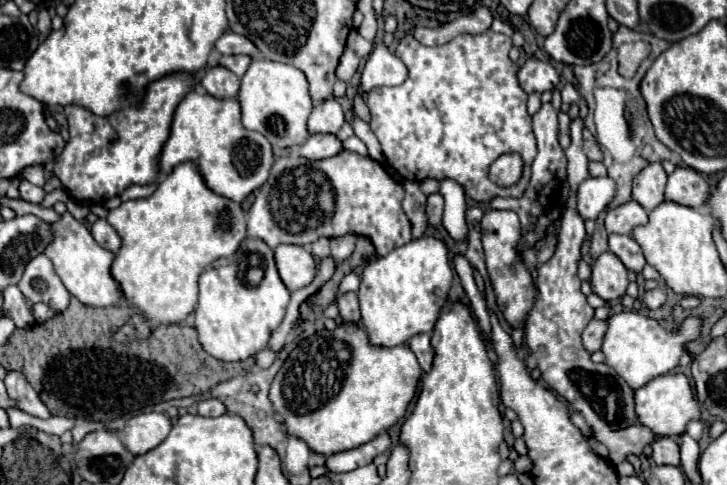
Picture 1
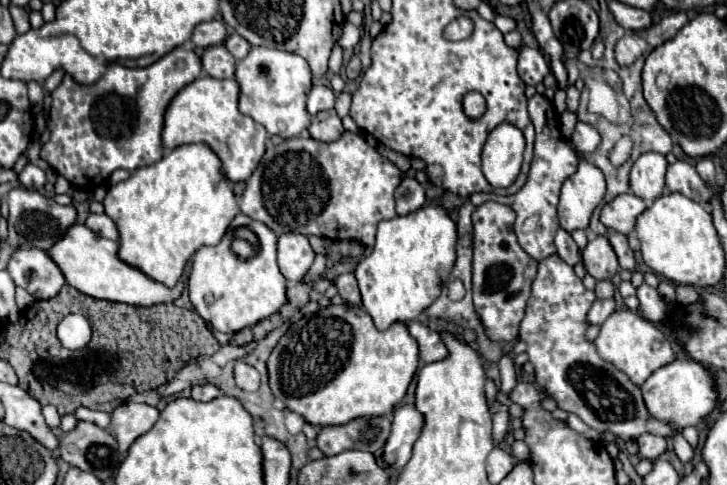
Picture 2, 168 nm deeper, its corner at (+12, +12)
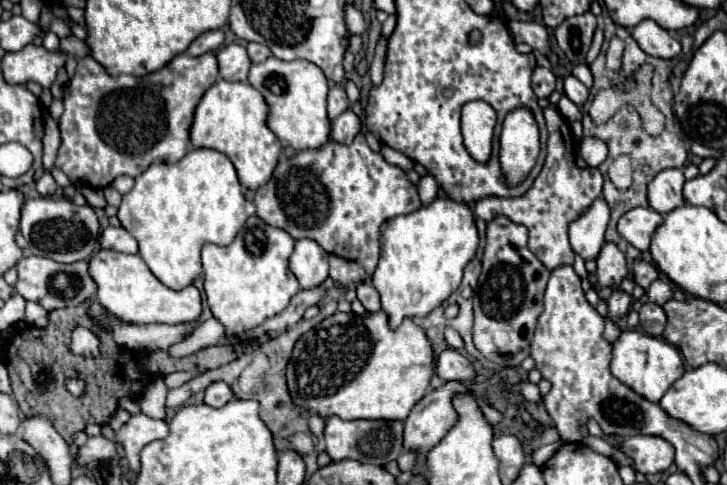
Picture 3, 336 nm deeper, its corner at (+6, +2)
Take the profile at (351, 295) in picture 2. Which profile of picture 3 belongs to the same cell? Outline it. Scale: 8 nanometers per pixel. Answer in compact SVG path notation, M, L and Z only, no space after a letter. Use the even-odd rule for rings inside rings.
M360 282L360 284L356 286L356 294L358 294L358 300L362 302L362 306L364 306L368 312L378 312L378 310L380 310L378 292L374 290L374 286L370 286L370 282Z

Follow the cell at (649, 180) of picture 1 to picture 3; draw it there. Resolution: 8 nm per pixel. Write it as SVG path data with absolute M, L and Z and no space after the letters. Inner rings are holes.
M678 168L660 170L648 182L648 204L660 214L666 214L666 212L682 206L684 204L682 184L684 184L682 170L678 170Z

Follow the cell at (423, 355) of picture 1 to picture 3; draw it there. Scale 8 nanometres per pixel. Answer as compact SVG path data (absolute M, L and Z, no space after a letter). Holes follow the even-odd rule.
M448 348L436 356L436 374L444 380L454 380L454 382L476 382L474 370L464 354L460 354L454 348Z

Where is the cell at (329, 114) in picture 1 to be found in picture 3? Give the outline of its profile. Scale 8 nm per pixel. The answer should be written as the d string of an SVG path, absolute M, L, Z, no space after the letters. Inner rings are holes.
M334 86L330 92L328 92L328 118L334 120L336 116L340 116L348 106L348 100L346 100L346 92L342 86Z

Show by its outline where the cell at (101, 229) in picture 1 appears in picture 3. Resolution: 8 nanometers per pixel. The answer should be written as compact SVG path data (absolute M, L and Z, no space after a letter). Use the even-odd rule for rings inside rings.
M108 226L108 228L102 230L100 246L116 250L116 252L126 252L126 254L136 254L138 252L138 244L132 238L132 234L126 232L124 228L114 228L114 226Z

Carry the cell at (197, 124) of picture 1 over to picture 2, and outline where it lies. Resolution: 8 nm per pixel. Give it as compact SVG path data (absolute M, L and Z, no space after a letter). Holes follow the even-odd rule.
M202 76L182 88L166 110L166 124L162 132L164 146L176 148L182 144L206 142L222 160L224 174L230 182L248 180L264 156L268 134L262 124L238 110L238 94L240 86L234 78L216 80L212 76Z

